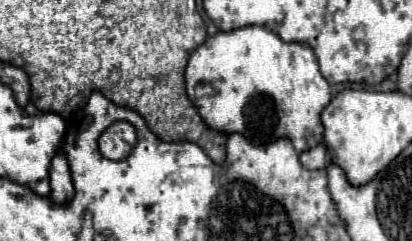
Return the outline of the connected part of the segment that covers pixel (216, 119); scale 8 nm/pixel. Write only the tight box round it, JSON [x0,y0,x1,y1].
[186,25,332,153]

